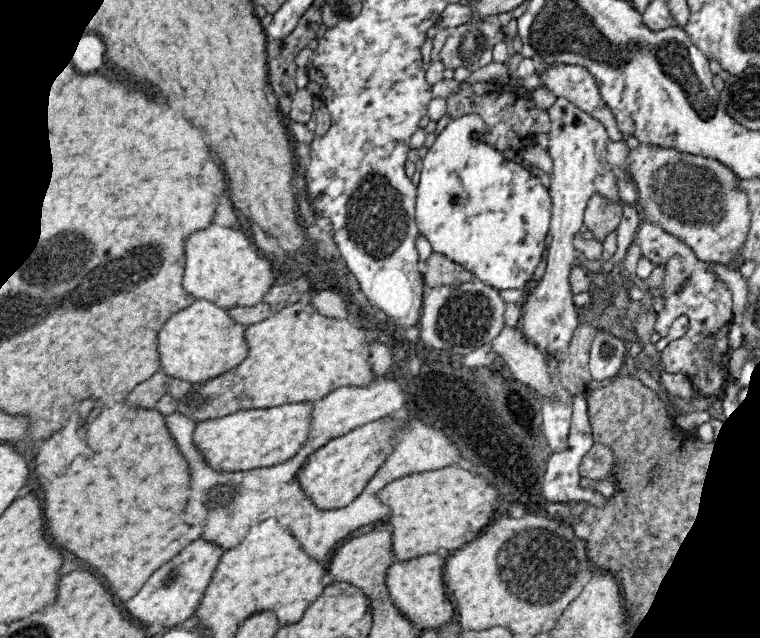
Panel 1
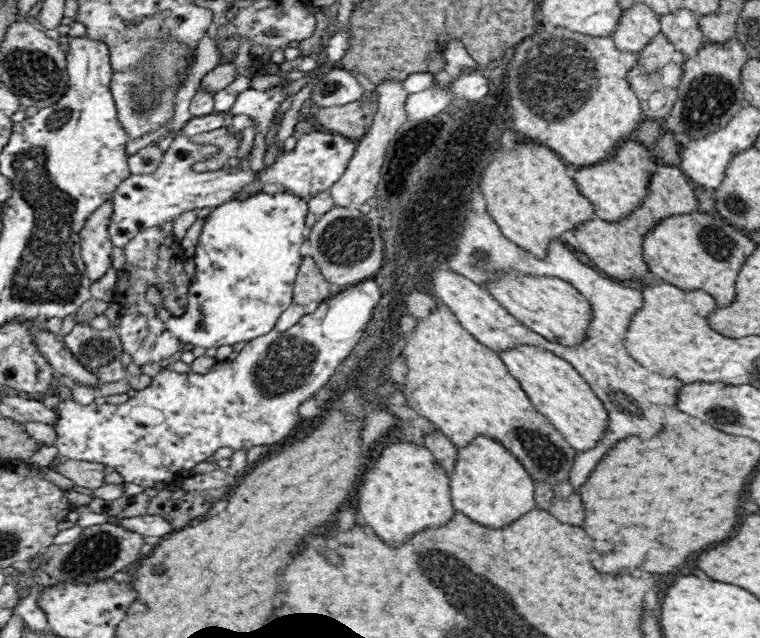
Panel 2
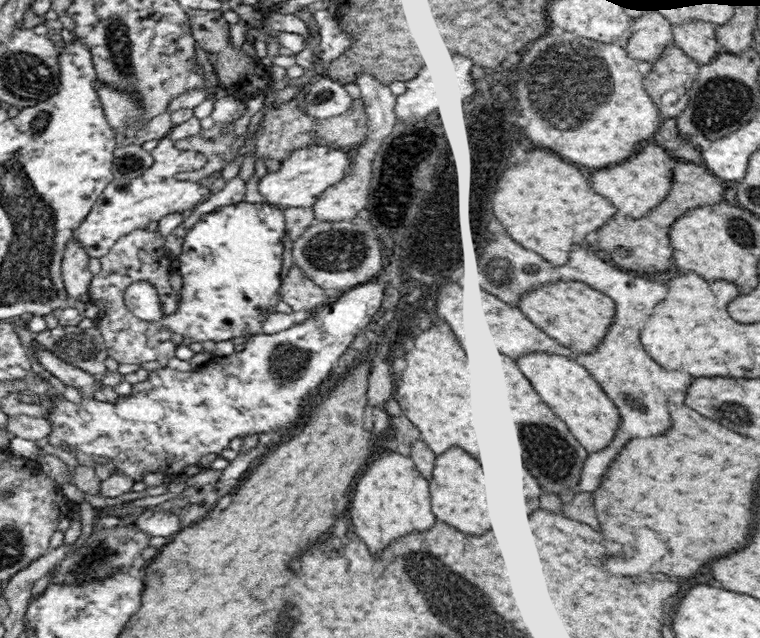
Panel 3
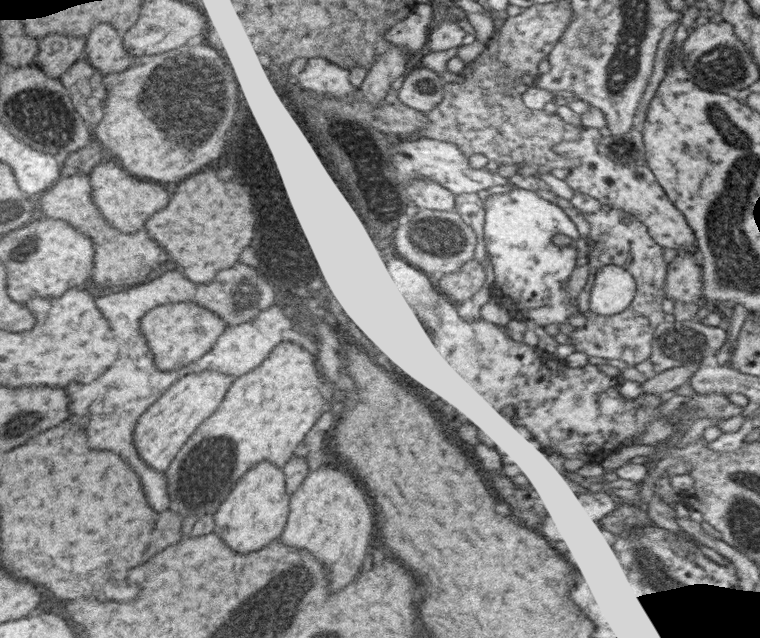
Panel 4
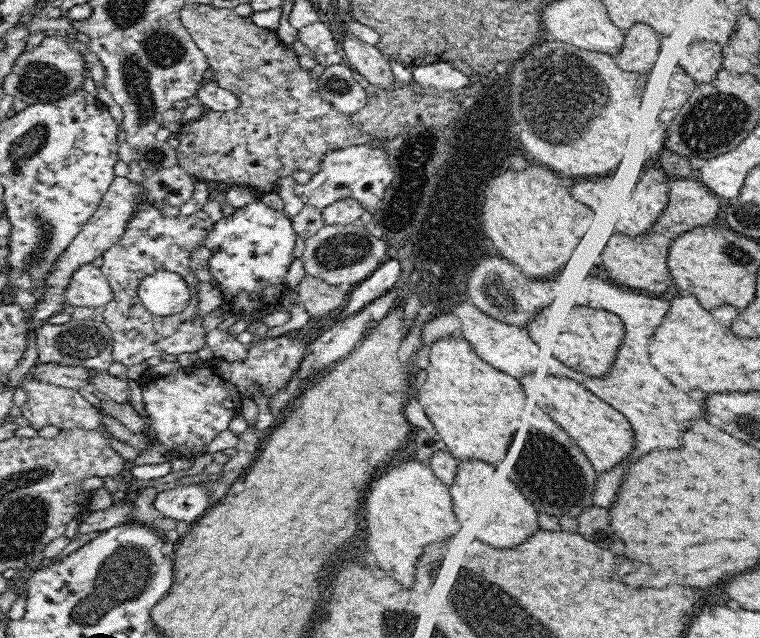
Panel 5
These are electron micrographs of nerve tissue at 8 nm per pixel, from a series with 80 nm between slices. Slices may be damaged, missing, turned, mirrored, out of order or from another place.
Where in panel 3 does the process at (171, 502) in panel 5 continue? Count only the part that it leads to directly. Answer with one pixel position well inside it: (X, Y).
(157, 524)

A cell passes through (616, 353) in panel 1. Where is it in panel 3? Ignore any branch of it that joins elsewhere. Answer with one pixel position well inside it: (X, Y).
(326, 98)

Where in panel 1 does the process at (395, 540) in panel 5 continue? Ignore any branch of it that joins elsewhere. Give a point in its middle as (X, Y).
(222, 266)

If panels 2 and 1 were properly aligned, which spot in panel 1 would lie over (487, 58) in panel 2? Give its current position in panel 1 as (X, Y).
(578, 511)

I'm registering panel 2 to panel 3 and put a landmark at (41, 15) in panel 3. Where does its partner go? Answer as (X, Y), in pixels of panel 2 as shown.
(55, 20)

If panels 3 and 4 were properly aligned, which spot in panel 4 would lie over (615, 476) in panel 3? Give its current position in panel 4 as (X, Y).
(145, 490)

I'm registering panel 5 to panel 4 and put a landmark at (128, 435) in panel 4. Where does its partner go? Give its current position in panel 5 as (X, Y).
(627, 430)

